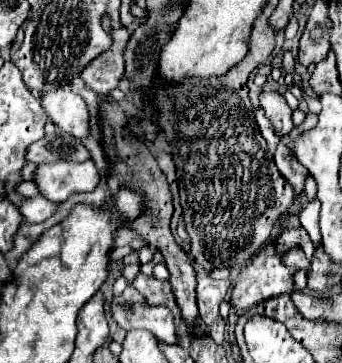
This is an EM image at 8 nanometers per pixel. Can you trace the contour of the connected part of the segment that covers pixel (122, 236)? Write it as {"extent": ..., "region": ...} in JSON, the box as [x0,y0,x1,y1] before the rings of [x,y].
{"extent":[114,226,135,247],"region":[[[119,226],[114,232],[115,247],[122,247],[130,244],[135,233],[127,226]]]}

